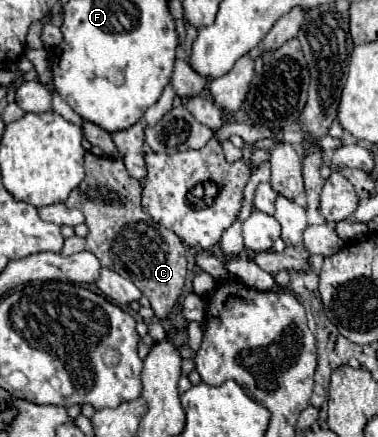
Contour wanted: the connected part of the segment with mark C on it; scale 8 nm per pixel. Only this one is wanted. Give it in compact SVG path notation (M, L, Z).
M86 153L84 167L86 167L84 181L68 195L68 199L64 203L68 207L80 209L86 217L86 225L90 229L90 233L86 237L86 249L92 251L100 259L102 267L112 269L118 275L130 279L134 285L138 285L142 295L150 299L150 305L152 305L156 317L164 319L170 313L170 309L174 307L174 303L184 287L184 279L186 279L184 243L180 241L180 237L176 233L160 231L160 225L156 225L156 221L146 211L142 211L142 205L140 205L142 191L126 191L126 175L120 175L118 163L112 163L112 157L96 157L92 153Z

